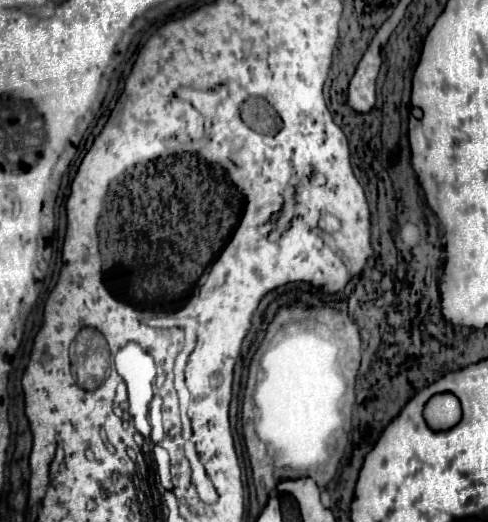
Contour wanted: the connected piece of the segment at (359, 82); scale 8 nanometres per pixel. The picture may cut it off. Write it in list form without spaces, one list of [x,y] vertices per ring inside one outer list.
[[[387,20],[385,26],[381,26],[379,32],[375,34],[375,38],[371,40],[367,52],[363,54],[363,58],[355,70],[355,76],[349,82],[347,102],[357,112],[369,112],[375,106],[375,82],[377,82],[377,74],[383,64],[381,48],[387,42],[391,32],[393,32],[393,28],[391,28],[391,22]]]

